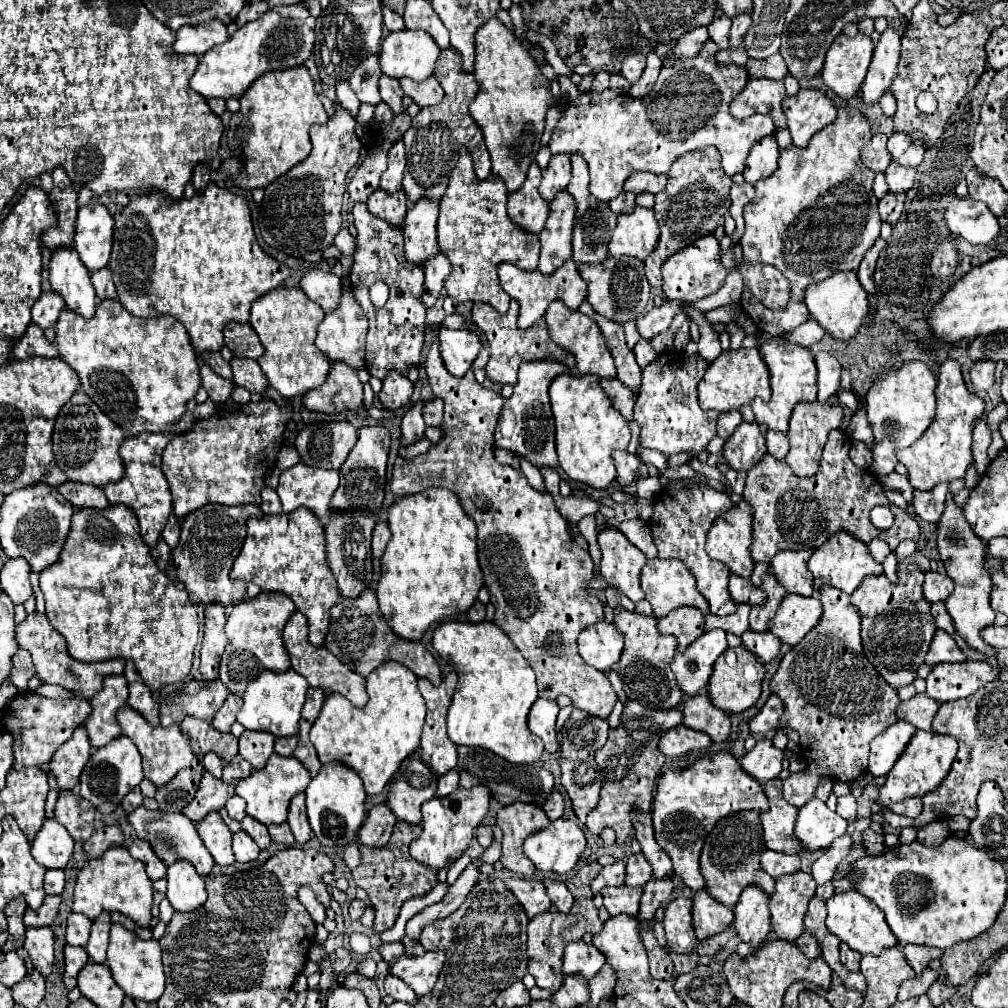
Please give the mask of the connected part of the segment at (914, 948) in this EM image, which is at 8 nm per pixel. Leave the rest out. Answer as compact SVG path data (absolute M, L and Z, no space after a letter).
M915 944L906 945L903 952L908 964L914 968L916 975L920 975L920 972L928 966L928 962L930 962L930 960L934 960L934 958L940 958L940 956L942 956L942 950L938 950L938 948L918 946Z

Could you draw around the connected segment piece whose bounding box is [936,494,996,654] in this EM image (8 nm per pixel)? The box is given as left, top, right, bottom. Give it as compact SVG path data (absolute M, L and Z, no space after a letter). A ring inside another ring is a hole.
M952 494L946 496L946 506L944 506L942 518L938 520L936 544L938 544L938 554L946 568L946 574L950 574L950 578L954 580L954 592L946 598L944 604L954 620L956 630L968 642L968 646L984 654L992 654L992 648L980 636L980 630L984 626L994 624L994 616L996 616L996 612L990 606L992 578L990 578L990 570L986 568L986 542L982 542L982 538L974 534L968 520L964 518L964 508L954 502Z

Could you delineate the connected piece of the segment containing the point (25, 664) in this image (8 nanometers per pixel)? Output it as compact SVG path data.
M18 650L18 652L14 654L14 658L12 658L12 664L14 664L14 668L18 668L18 670L28 670L28 668L32 666L32 658L30 658L30 654L28 654L26 650Z

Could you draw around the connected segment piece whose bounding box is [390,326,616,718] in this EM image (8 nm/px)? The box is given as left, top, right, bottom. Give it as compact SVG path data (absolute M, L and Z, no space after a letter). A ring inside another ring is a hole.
M440 326L430 328L432 346L426 354L424 368L426 368L432 392L444 400L444 424L442 424L444 436L438 444L434 444L422 456L416 456L412 460L404 460L400 456L396 458L394 470L392 470L392 482L390 482L392 492L396 496L408 496L408 494L422 492L428 486L444 486L460 496L460 502L466 514L476 524L482 524L482 544L478 544L478 560L484 574L484 586L488 588L490 602L496 608L494 622L510 636L510 640L528 660L528 664L534 668L536 678L538 678L538 696L556 700L560 694L566 694L572 700L574 708L600 716L600 718L608 718L616 702L616 692L612 690L606 674L588 666L576 650L576 638L580 630L604 618L600 600L586 590L592 578L592 568L594 568L592 558L588 550L582 550L574 542L572 534L568 534L568 520L556 508L552 494L538 492L512 466L498 464L494 460L492 434L494 434L498 414L504 406L504 396L480 386L474 380L472 370L468 370L466 376L462 378L452 376L444 368L442 358L440 358L438 330Z

